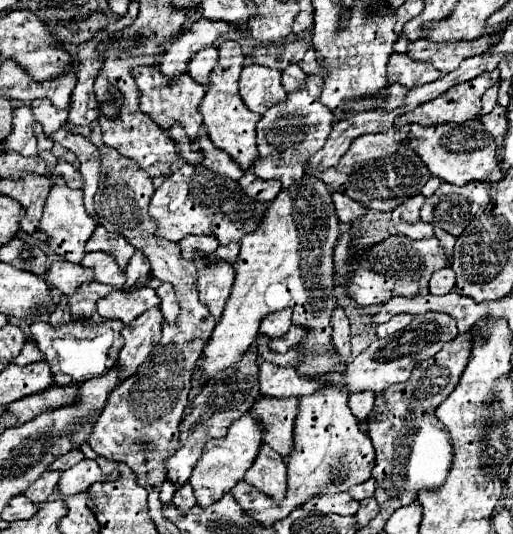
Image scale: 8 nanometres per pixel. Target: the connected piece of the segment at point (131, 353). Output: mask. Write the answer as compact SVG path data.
M151 307L145 313L141 313L131 325L123 327L121 335L125 337L125 345L119 351L119 367L123 369L121 371L121 379L127 379L129 375L133 375L137 371L137 367L147 359L147 355L151 353L153 345L159 343L159 339L161 339L161 325L163 325L163 315L161 315L159 307Z

